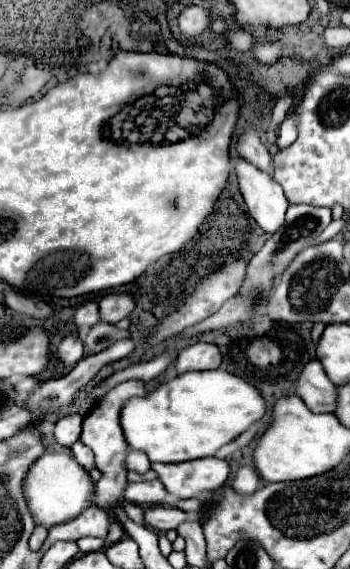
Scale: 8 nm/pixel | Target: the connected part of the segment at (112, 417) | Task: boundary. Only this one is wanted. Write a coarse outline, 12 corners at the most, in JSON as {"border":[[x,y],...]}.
{"border":[[139,379],[111,389],[83,419],[81,441],[103,473],[93,505],[123,501],[129,453],[119,409],[145,393]]}

